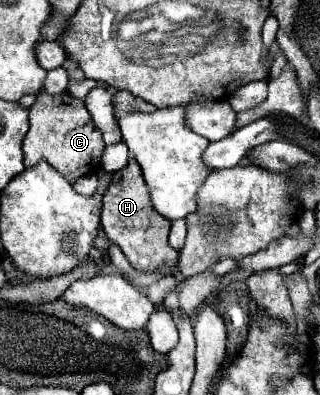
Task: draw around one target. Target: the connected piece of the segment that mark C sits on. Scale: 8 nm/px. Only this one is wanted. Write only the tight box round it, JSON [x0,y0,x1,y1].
[23,92,105,184]

